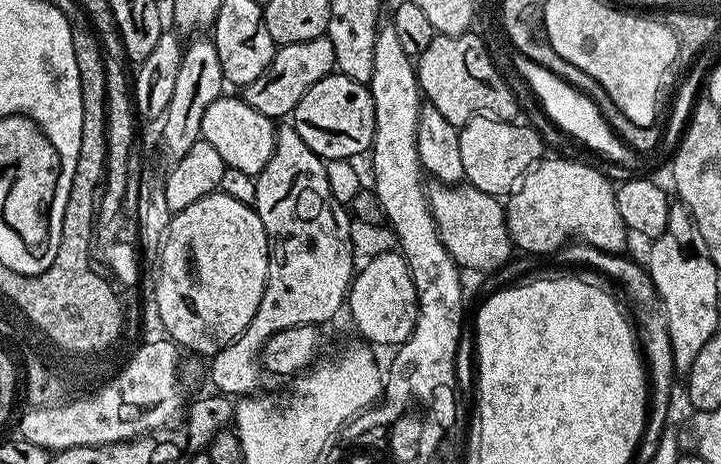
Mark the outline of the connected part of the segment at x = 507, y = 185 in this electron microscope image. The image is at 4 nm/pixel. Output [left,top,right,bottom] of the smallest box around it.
[462,116,545,198]

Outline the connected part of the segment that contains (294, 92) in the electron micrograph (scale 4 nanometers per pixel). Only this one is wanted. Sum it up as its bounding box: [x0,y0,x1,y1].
[242,34,335,118]

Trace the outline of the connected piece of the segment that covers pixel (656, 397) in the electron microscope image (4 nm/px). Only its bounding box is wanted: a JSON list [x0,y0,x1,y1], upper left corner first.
[554,242,676,448]

